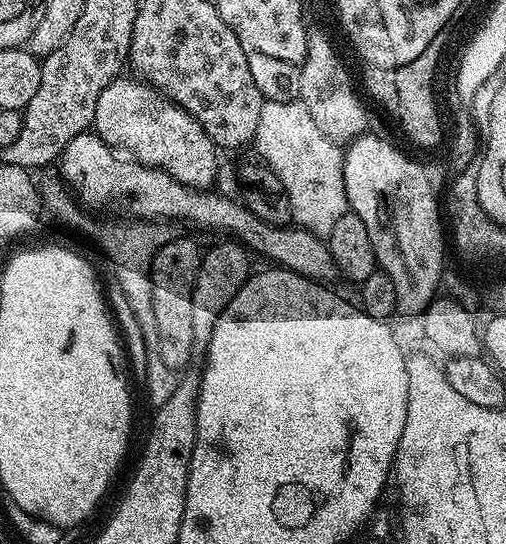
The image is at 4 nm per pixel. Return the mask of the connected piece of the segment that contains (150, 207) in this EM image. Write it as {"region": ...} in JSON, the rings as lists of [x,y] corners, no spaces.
{"region":[[[88,131],[77,135],[77,139],[65,147],[59,158],[58,176],[84,206],[87,204],[95,209],[116,209],[119,215],[142,219],[148,223],[175,220],[196,225],[199,229],[216,229],[219,235],[230,235],[254,254],[261,253],[268,257],[271,260],[268,262],[300,273],[311,281],[331,283],[337,277],[335,260],[324,238],[316,237],[307,229],[294,224],[270,225],[265,223],[265,219],[257,219],[257,215],[253,215],[253,211],[249,211],[242,200],[224,197],[218,191],[190,189],[163,169],[154,169],[134,159],[122,161],[111,153],[114,153],[112,146],[106,145],[94,131]]]}

